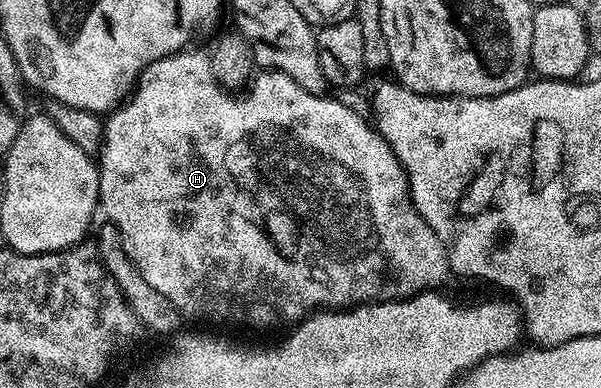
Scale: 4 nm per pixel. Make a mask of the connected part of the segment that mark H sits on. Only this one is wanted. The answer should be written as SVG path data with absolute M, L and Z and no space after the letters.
M193 50L178 51L176 55L168 55L147 65L137 78L131 98L122 102L104 120L105 140L101 142L99 156L99 207L102 212L105 210L104 218L119 229L123 249L127 257L131 257L135 269L143 273L147 285L163 293L163 297L167 297L186 320L213 318L221 323L234 323L237 327L243 326L245 319L257 327L265 327L277 318L300 321L318 309L393 303L396 299L410 299L422 291L444 288L441 286L445 278L451 275L445 247L431 225L427 225L425 218L417 212L409 193L409 176L405 174L405 167L370 120L368 123L359 112L352 111L337 99L307 93L295 85L287 73L272 69L262 70L244 93L228 93L217 85L208 54L204 50Z

